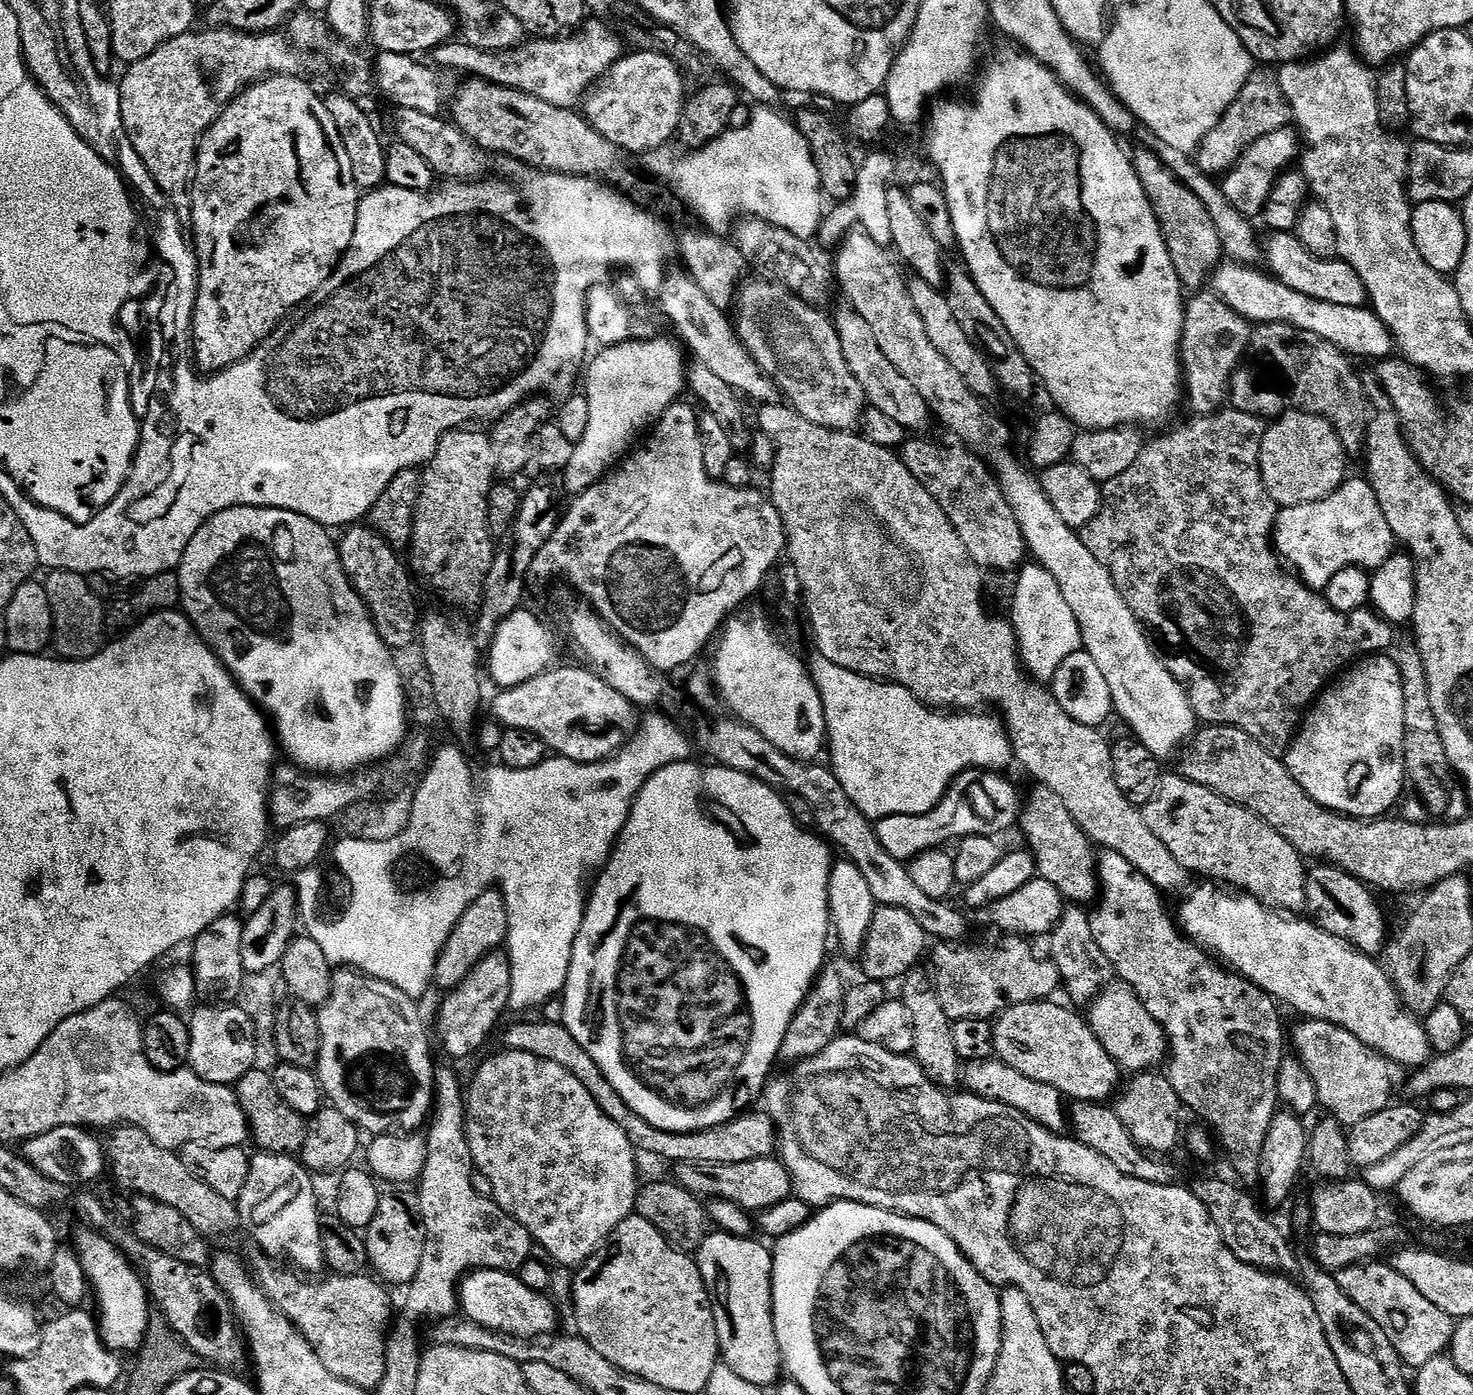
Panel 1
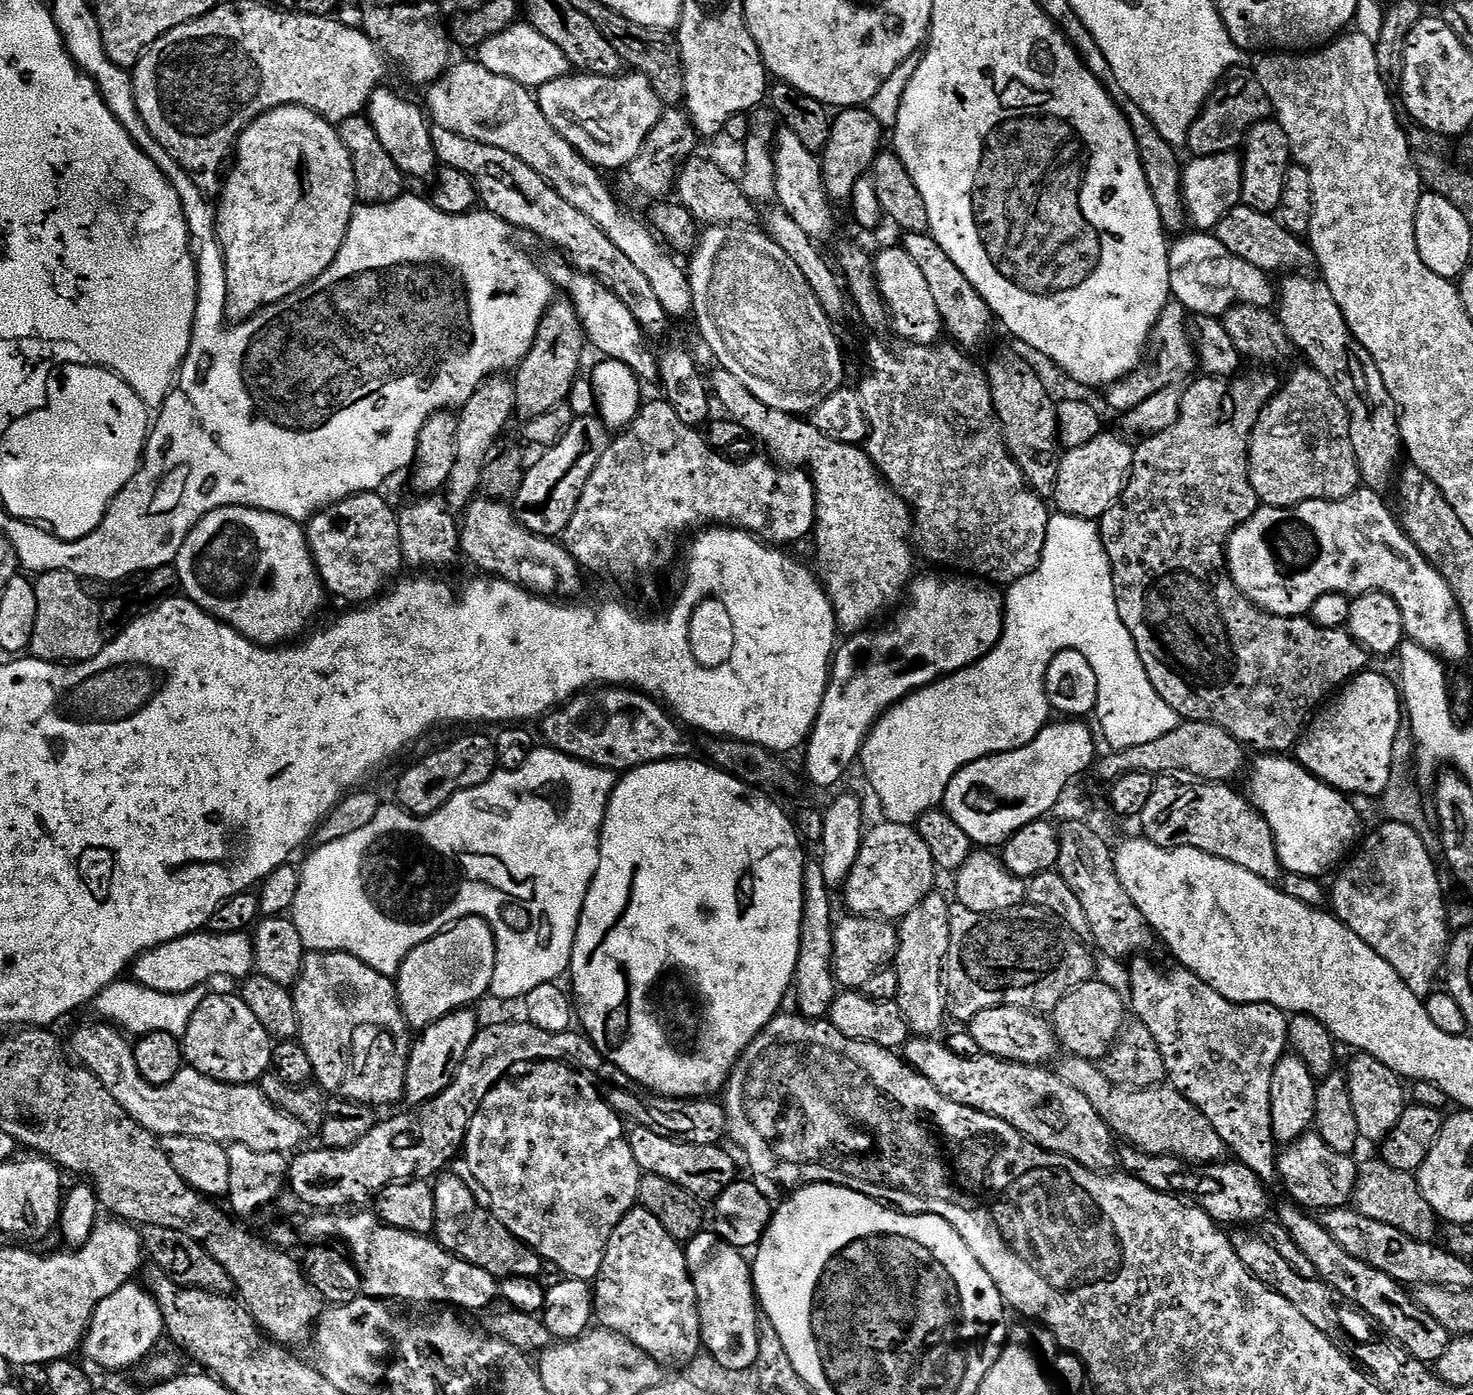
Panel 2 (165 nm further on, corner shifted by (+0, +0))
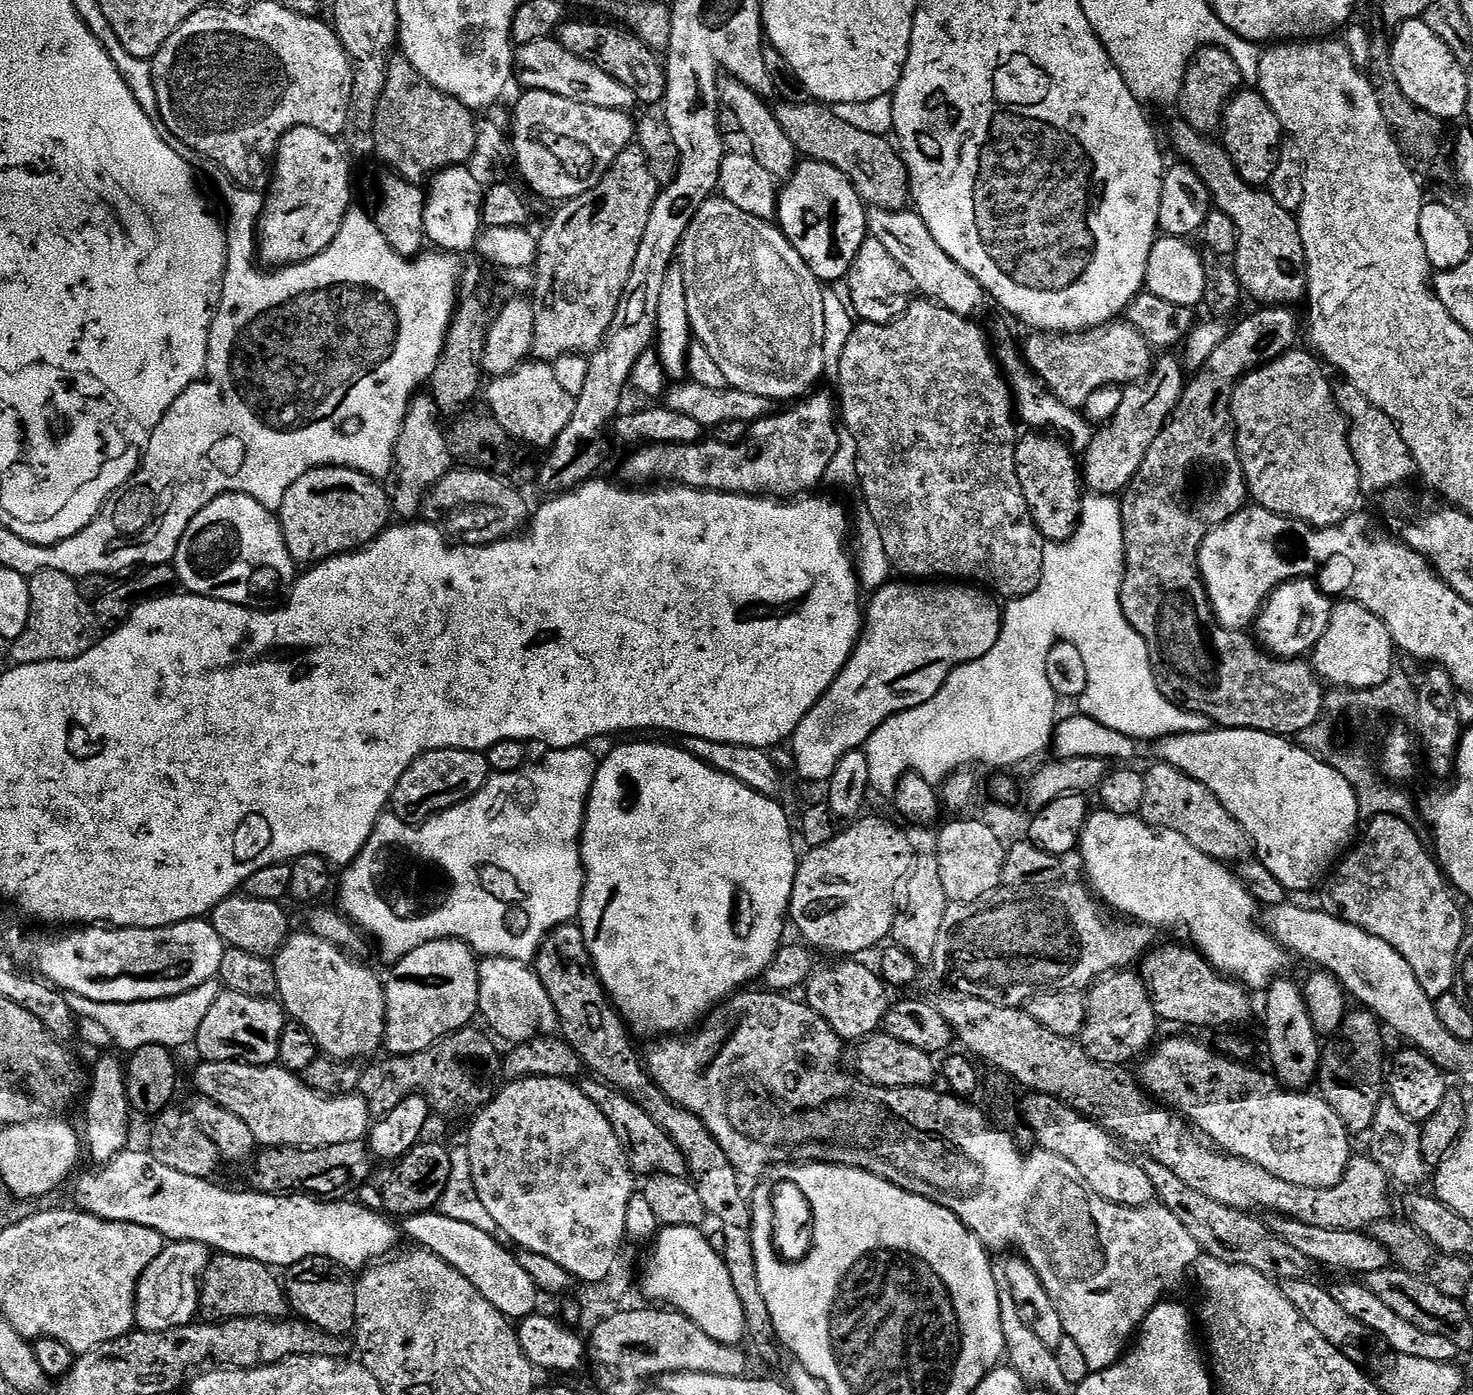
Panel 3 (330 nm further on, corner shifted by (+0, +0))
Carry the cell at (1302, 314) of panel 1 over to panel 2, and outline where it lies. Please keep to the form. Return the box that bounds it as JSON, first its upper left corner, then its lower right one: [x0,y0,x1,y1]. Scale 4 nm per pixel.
[1170,234,1278,317]

